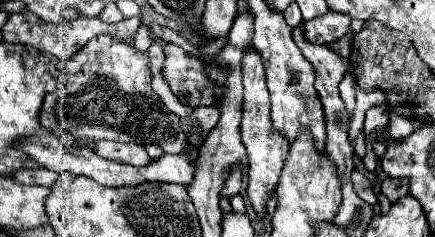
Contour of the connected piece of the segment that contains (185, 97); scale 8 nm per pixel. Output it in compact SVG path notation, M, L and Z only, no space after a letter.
M167 45L165 49L165 65L163 73L171 85L171 91L179 97L183 105L201 107L215 105L213 81L207 77L205 63L199 57L187 55L177 45Z

